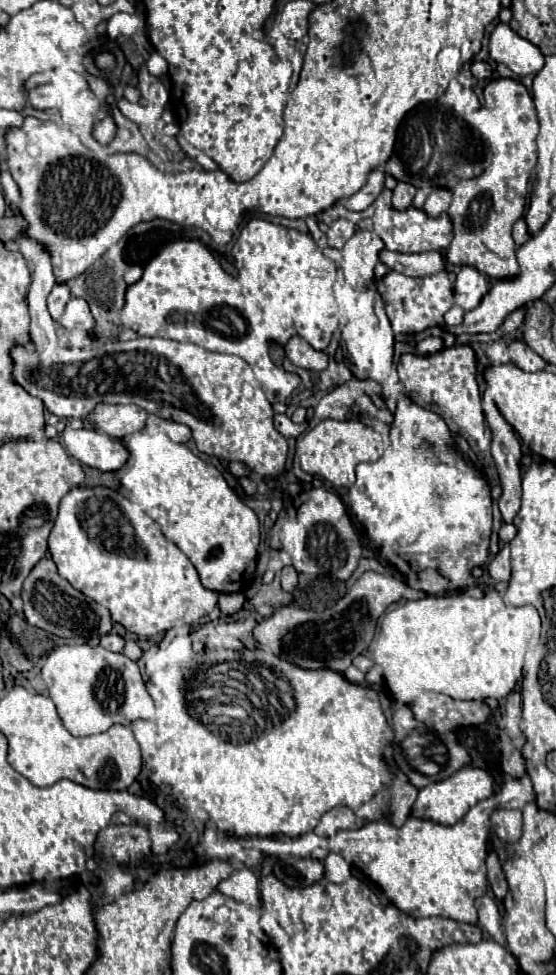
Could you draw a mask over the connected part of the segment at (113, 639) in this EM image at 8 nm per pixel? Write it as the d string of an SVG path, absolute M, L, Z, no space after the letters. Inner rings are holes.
M105 634L101 638L101 646L111 650L111 652L121 652L125 646L125 638L121 638L119 634Z

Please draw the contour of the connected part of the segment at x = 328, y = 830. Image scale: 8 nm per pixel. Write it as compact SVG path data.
M341 806L341 808L329 810L321 818L321 822L317 824L315 832L329 836L329 834L335 834L337 830L353 830L353 828L359 828L359 826L361 826L361 820L355 816L355 812L351 808Z

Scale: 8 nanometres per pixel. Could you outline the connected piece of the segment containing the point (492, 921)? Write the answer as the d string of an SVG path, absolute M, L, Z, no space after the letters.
M481 896L477 902L479 920L477 924L485 930L485 934L497 942L503 942L503 928L501 928L501 906L491 896Z

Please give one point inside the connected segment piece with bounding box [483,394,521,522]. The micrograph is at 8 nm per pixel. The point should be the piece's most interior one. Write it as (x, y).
(505, 448)

